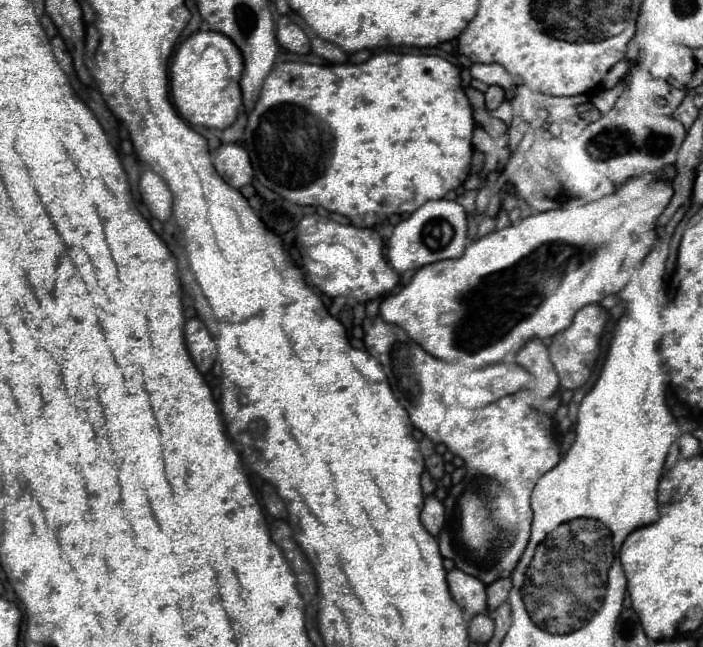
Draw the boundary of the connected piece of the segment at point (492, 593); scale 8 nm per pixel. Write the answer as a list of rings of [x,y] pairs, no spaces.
[[[498,579],[492,585],[488,585],[488,611],[498,609],[508,599],[510,589],[512,589],[510,579]]]

